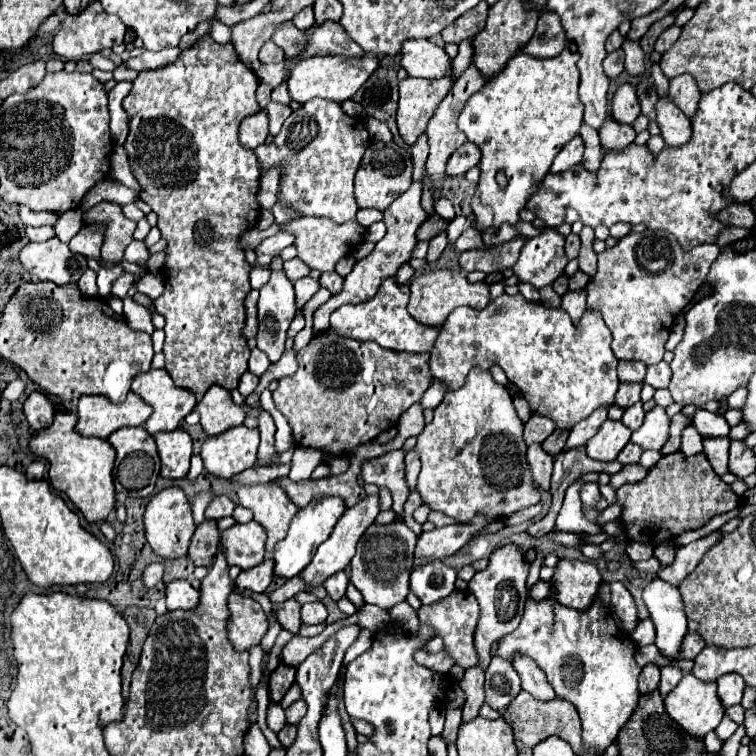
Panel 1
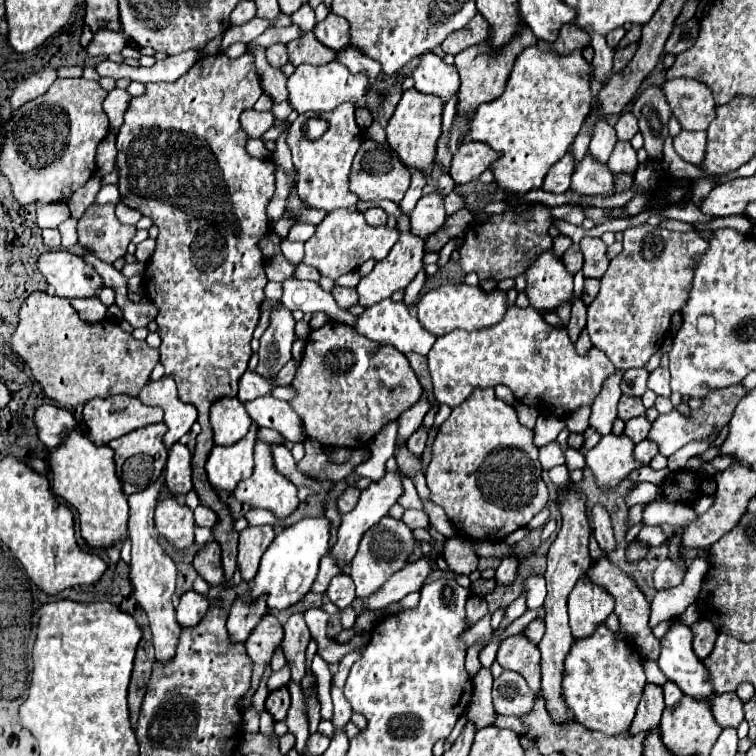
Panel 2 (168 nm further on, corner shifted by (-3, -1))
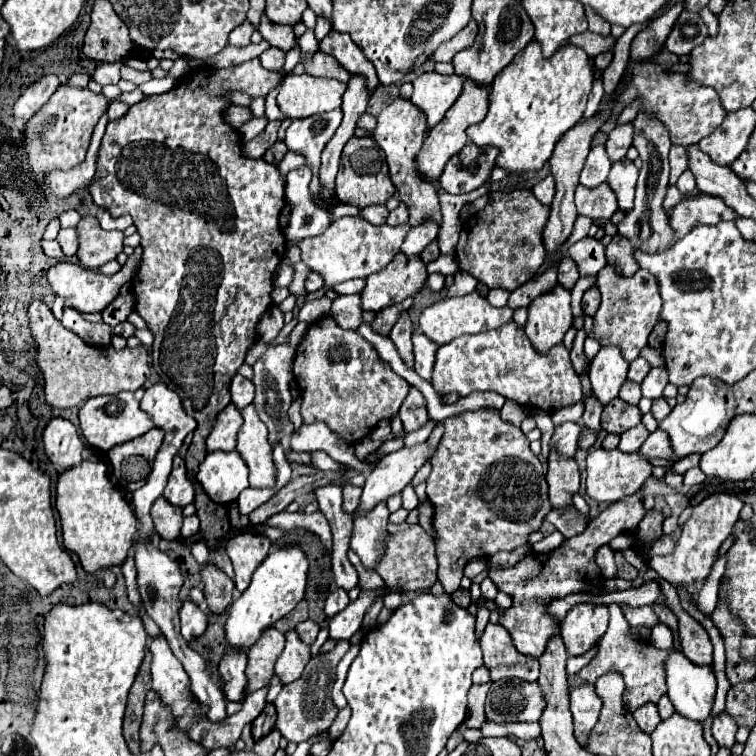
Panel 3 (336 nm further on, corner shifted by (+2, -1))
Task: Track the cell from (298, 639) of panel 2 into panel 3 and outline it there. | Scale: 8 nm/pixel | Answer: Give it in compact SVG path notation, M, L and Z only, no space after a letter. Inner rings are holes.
M295 629L287 631L285 633L285 649L275 663L275 673L279 675L281 683L285 685L285 683L295 681L303 673L309 659L311 659L309 645L305 645L301 641L301 637L295 633Z

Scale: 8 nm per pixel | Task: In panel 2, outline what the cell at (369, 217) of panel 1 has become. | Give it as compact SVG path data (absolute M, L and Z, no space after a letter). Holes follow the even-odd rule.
M368 209L366 213L364 213L364 217L366 217L366 221L368 221L368 225L386 225L386 219L388 219L388 215L384 213L384 209Z

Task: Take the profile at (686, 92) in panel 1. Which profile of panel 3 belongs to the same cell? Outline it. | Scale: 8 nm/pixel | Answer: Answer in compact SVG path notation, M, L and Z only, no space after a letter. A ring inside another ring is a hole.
M655 59L641 62L629 61L625 75L631 75L631 81L619 93L619 103L629 105L631 99L643 97L641 111L655 113L667 125L671 133L671 143L675 145L687 147L687 145L699 143L713 129L717 129L725 119L725 109L721 107L721 101L715 89L699 85L683 73L665 73Z

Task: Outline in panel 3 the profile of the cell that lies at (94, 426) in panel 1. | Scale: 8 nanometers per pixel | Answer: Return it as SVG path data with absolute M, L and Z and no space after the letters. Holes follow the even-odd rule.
M119 393L119 395L105 395L105 397L93 397L79 409L79 421L83 437L89 445L109 451L111 447L125 443L129 439L135 439L149 429L153 429L151 417L139 409L139 401L133 397L133 393Z

